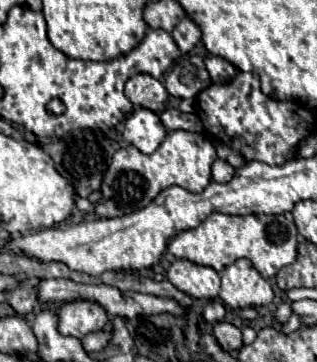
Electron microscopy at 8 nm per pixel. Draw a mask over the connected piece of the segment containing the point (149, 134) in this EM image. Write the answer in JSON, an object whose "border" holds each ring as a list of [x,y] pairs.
{"border":[[[137,109],[129,115],[125,123],[123,137],[127,143],[135,145],[141,153],[153,153],[165,139],[167,129],[163,127],[157,113],[149,109]]]}

